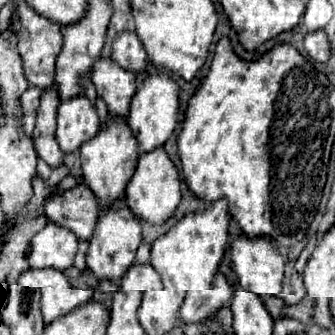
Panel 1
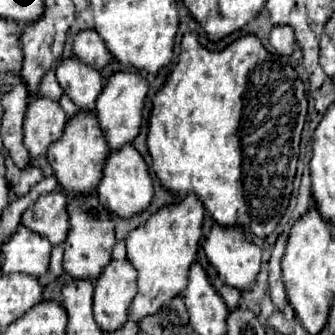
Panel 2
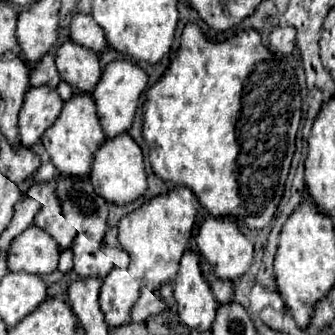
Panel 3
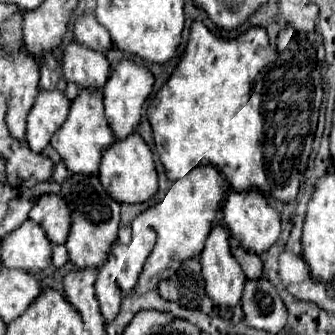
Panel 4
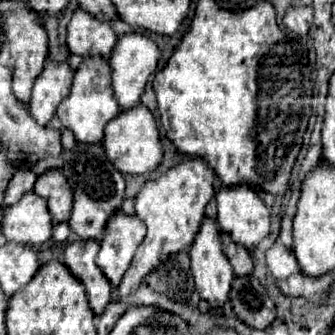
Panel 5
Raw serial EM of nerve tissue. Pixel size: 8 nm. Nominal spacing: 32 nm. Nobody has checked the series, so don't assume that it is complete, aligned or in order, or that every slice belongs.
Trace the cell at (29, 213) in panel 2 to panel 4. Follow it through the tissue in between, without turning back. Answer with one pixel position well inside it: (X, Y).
(50, 212)

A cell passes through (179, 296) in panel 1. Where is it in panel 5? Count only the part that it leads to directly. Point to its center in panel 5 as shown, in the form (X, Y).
(123, 235)

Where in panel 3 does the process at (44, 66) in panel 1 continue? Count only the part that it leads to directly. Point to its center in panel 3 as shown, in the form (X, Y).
(1, 37)

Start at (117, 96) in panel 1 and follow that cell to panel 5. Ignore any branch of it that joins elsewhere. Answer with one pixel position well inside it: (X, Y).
(84, 35)

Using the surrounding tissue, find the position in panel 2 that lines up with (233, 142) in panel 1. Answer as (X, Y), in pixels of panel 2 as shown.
(204, 136)

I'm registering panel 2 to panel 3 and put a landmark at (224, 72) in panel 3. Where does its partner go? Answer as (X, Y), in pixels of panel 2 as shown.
(225, 78)

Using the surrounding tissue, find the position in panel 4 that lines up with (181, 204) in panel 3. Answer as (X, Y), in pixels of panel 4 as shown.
(207, 182)

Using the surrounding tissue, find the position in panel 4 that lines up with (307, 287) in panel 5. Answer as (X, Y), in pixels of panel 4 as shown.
(318, 289)

